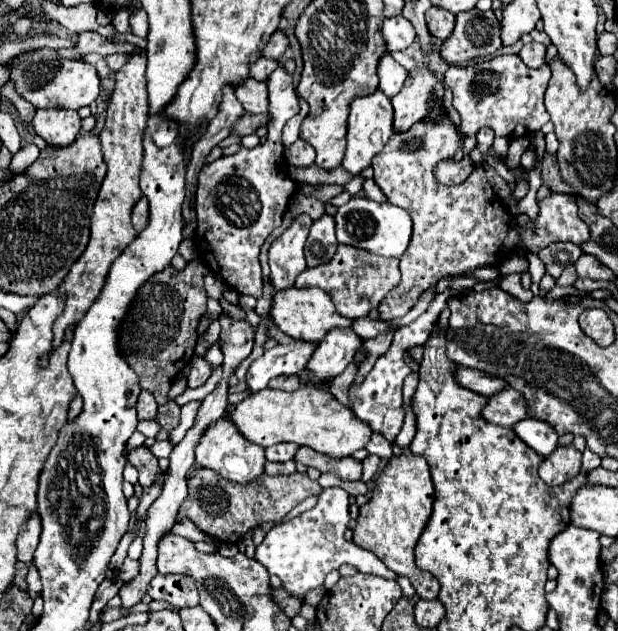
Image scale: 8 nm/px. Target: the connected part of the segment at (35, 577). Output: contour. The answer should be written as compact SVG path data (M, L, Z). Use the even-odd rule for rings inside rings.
M30 563L30 565L28 565L28 595L30 595L32 599L36 599L36 597L40 595L40 591L42 591L40 573L38 573L36 565L34 565L34 563Z

